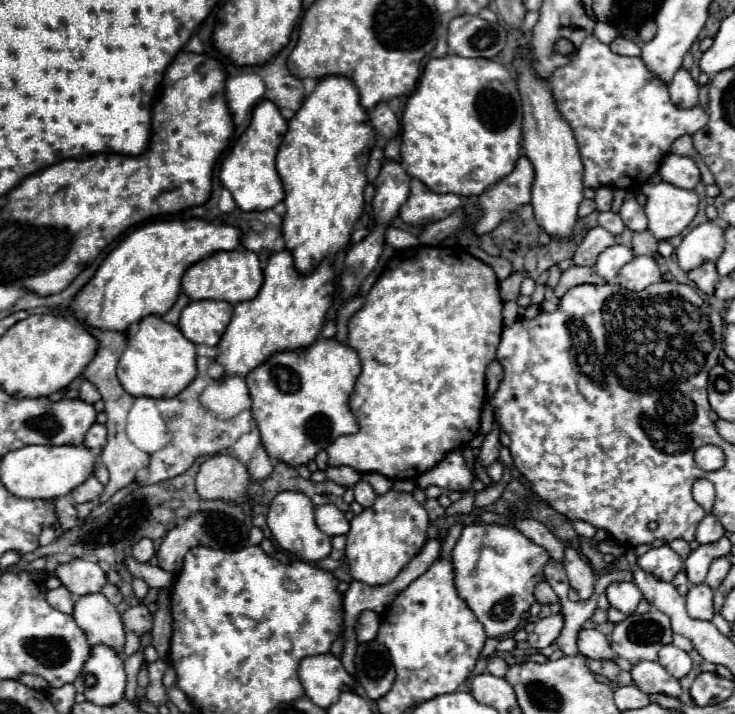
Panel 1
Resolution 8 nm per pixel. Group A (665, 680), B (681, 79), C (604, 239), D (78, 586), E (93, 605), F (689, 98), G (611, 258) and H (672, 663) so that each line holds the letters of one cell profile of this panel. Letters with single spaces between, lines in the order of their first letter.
A
B F
C
D
E
G
H

